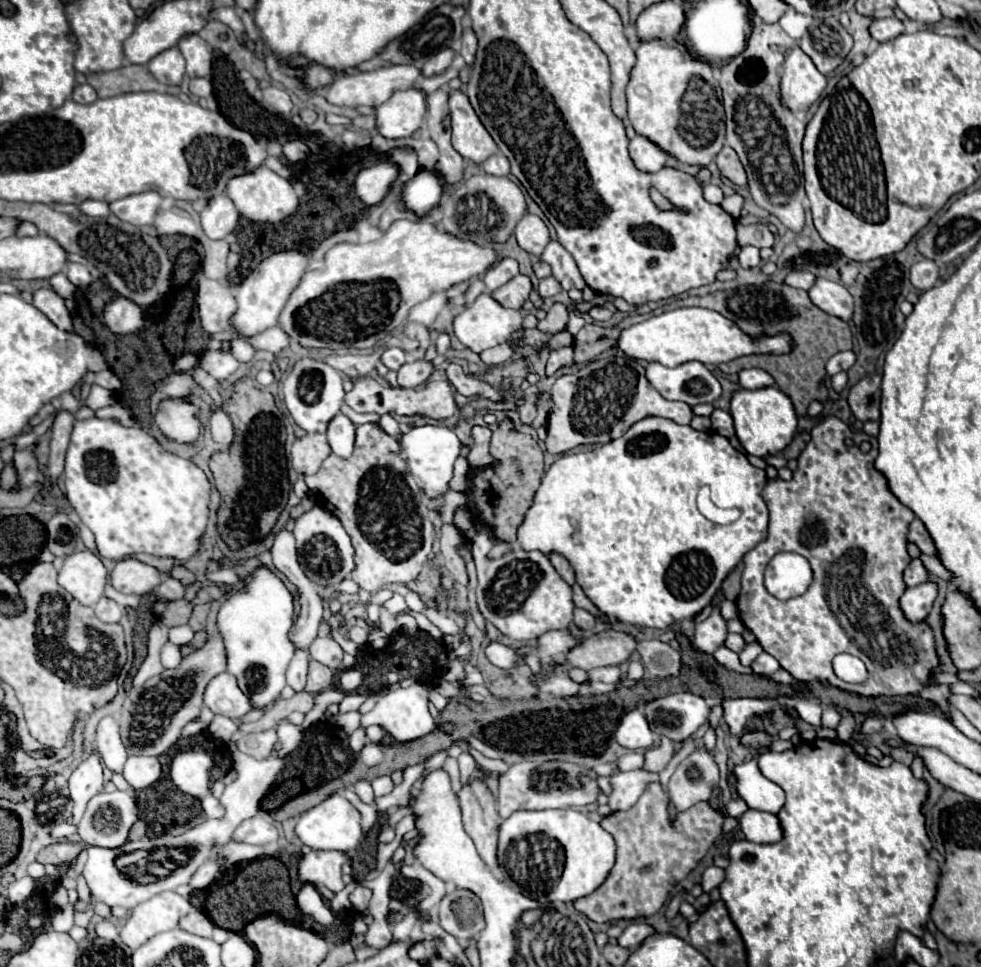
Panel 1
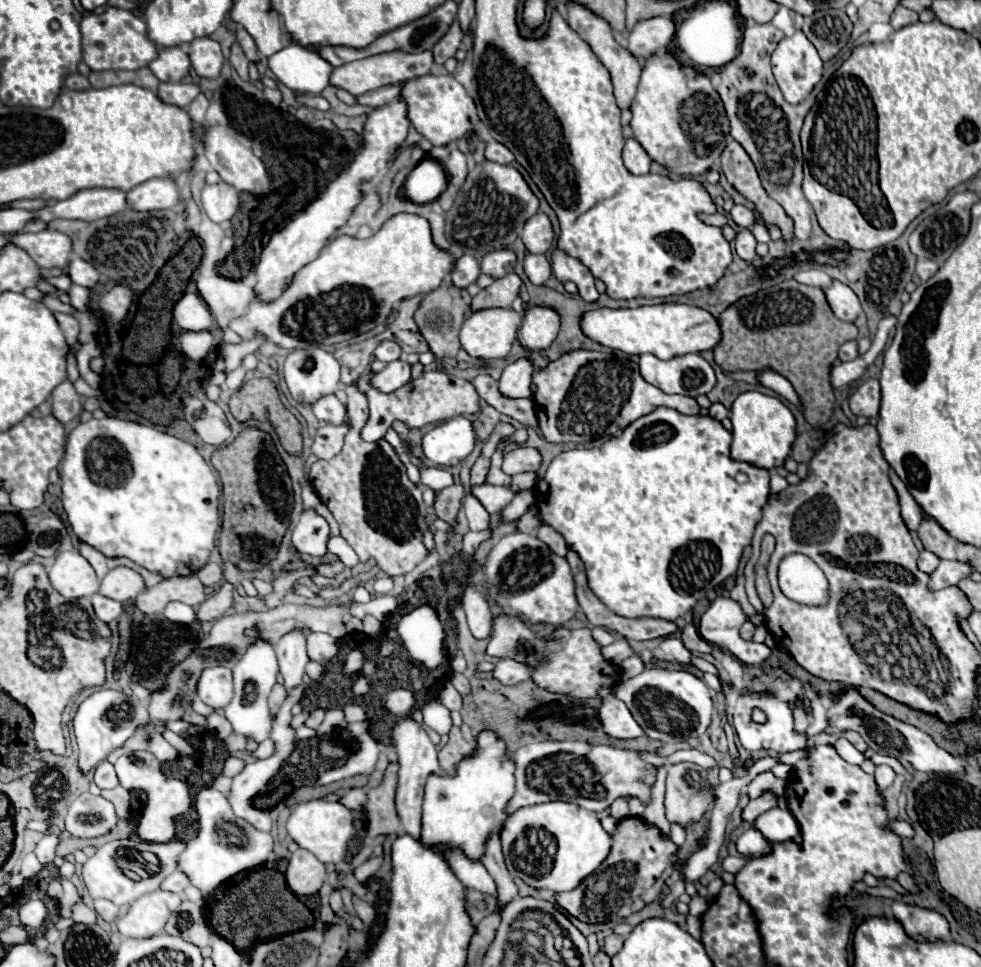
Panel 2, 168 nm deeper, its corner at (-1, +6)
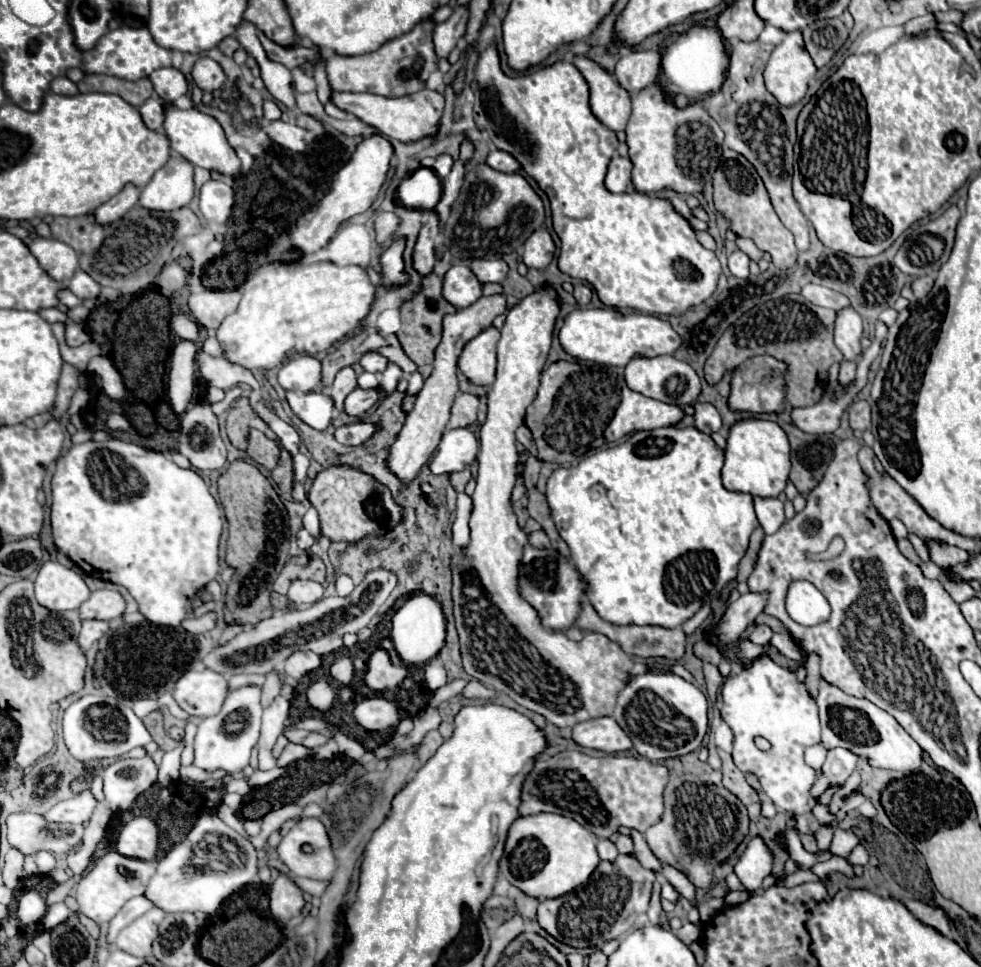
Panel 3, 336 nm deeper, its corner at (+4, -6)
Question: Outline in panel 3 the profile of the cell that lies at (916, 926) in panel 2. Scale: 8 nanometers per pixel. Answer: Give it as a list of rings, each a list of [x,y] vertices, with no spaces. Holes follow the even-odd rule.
[[[906,900],[904,902],[906,908],[926,926],[938,930],[942,936],[950,936],[950,922],[948,922],[948,916],[936,908],[936,906],[928,906],[924,902],[918,902],[918,900]]]

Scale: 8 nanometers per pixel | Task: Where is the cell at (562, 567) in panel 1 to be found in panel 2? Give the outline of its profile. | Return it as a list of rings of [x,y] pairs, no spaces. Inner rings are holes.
[[[541,526],[539,532],[537,532],[537,538],[543,540],[557,556],[565,556],[567,554],[567,544],[563,540],[563,536],[559,532],[555,532],[551,526]]]

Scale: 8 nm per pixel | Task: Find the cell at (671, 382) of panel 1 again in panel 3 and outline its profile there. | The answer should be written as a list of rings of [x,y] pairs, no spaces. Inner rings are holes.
[[[656,356],[654,360],[646,360],[646,358],[634,358],[628,366],[626,366],[626,384],[630,390],[636,390],[648,398],[666,402],[666,404],[676,404],[680,408],[694,404],[700,398],[700,376],[696,374],[696,370],[674,358],[674,356]]]

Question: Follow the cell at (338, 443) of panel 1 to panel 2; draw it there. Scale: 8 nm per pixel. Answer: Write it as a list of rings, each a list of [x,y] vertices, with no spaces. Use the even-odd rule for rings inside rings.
[[[335,394],[315,400],[315,404],[311,404],[311,410],[319,420],[329,422],[329,424],[341,424],[347,414],[345,404]]]

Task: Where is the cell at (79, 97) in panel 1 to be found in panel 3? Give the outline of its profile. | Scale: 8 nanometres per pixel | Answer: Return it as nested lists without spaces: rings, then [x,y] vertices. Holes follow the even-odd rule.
[[[54,78],[50,88],[52,88],[52,92],[58,92],[62,96],[76,96],[78,94],[76,84],[72,80],[68,80],[68,78]]]

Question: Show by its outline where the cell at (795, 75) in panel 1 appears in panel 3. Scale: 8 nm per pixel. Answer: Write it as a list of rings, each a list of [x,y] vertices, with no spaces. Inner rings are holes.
[[[788,32],[782,44],[778,44],[766,64],[764,82],[768,92],[790,108],[798,104],[808,90],[808,82],[814,78],[816,66],[804,48],[800,32]]]

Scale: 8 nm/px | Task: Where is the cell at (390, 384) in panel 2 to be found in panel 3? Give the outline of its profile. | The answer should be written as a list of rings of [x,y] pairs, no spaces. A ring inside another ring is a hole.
[[[356,388],[356,390],[346,398],[344,408],[346,408],[348,414],[360,416],[360,414],[372,410],[372,408],[380,402],[380,398],[382,398],[382,392],[380,392],[378,388],[368,388],[368,390]]]

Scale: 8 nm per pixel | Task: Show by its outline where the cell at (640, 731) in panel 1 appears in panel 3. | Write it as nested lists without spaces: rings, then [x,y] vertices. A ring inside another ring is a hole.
[[[598,716],[576,724],[572,738],[578,746],[596,748],[602,752],[620,752],[632,748],[630,738],[612,716]]]

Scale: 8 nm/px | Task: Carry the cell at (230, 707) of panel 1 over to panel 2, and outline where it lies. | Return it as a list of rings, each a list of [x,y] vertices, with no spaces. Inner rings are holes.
[[[225,666],[205,668],[199,676],[197,696],[211,708],[219,710],[227,706],[233,698],[233,676]]]

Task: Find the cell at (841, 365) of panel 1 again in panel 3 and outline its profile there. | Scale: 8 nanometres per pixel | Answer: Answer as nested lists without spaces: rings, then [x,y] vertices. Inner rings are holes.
[[[844,360],[840,364],[840,376],[838,376],[838,380],[842,384],[848,384],[848,382],[854,380],[854,376],[856,376],[856,362],[854,360]]]

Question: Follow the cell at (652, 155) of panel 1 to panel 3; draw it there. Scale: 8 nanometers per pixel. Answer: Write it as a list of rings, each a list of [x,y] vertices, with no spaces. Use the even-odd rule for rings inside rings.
[[[616,154],[608,166],[608,174],[606,174],[606,188],[610,192],[626,192],[628,184],[632,180],[632,162],[628,158],[622,158],[620,154]]]

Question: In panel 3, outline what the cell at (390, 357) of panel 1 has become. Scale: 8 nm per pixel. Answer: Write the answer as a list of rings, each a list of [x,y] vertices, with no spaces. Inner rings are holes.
[[[366,352],[366,354],[360,358],[360,366],[362,366],[366,372],[382,374],[382,372],[388,368],[388,358],[384,358],[384,356],[378,354],[378,352]]]

